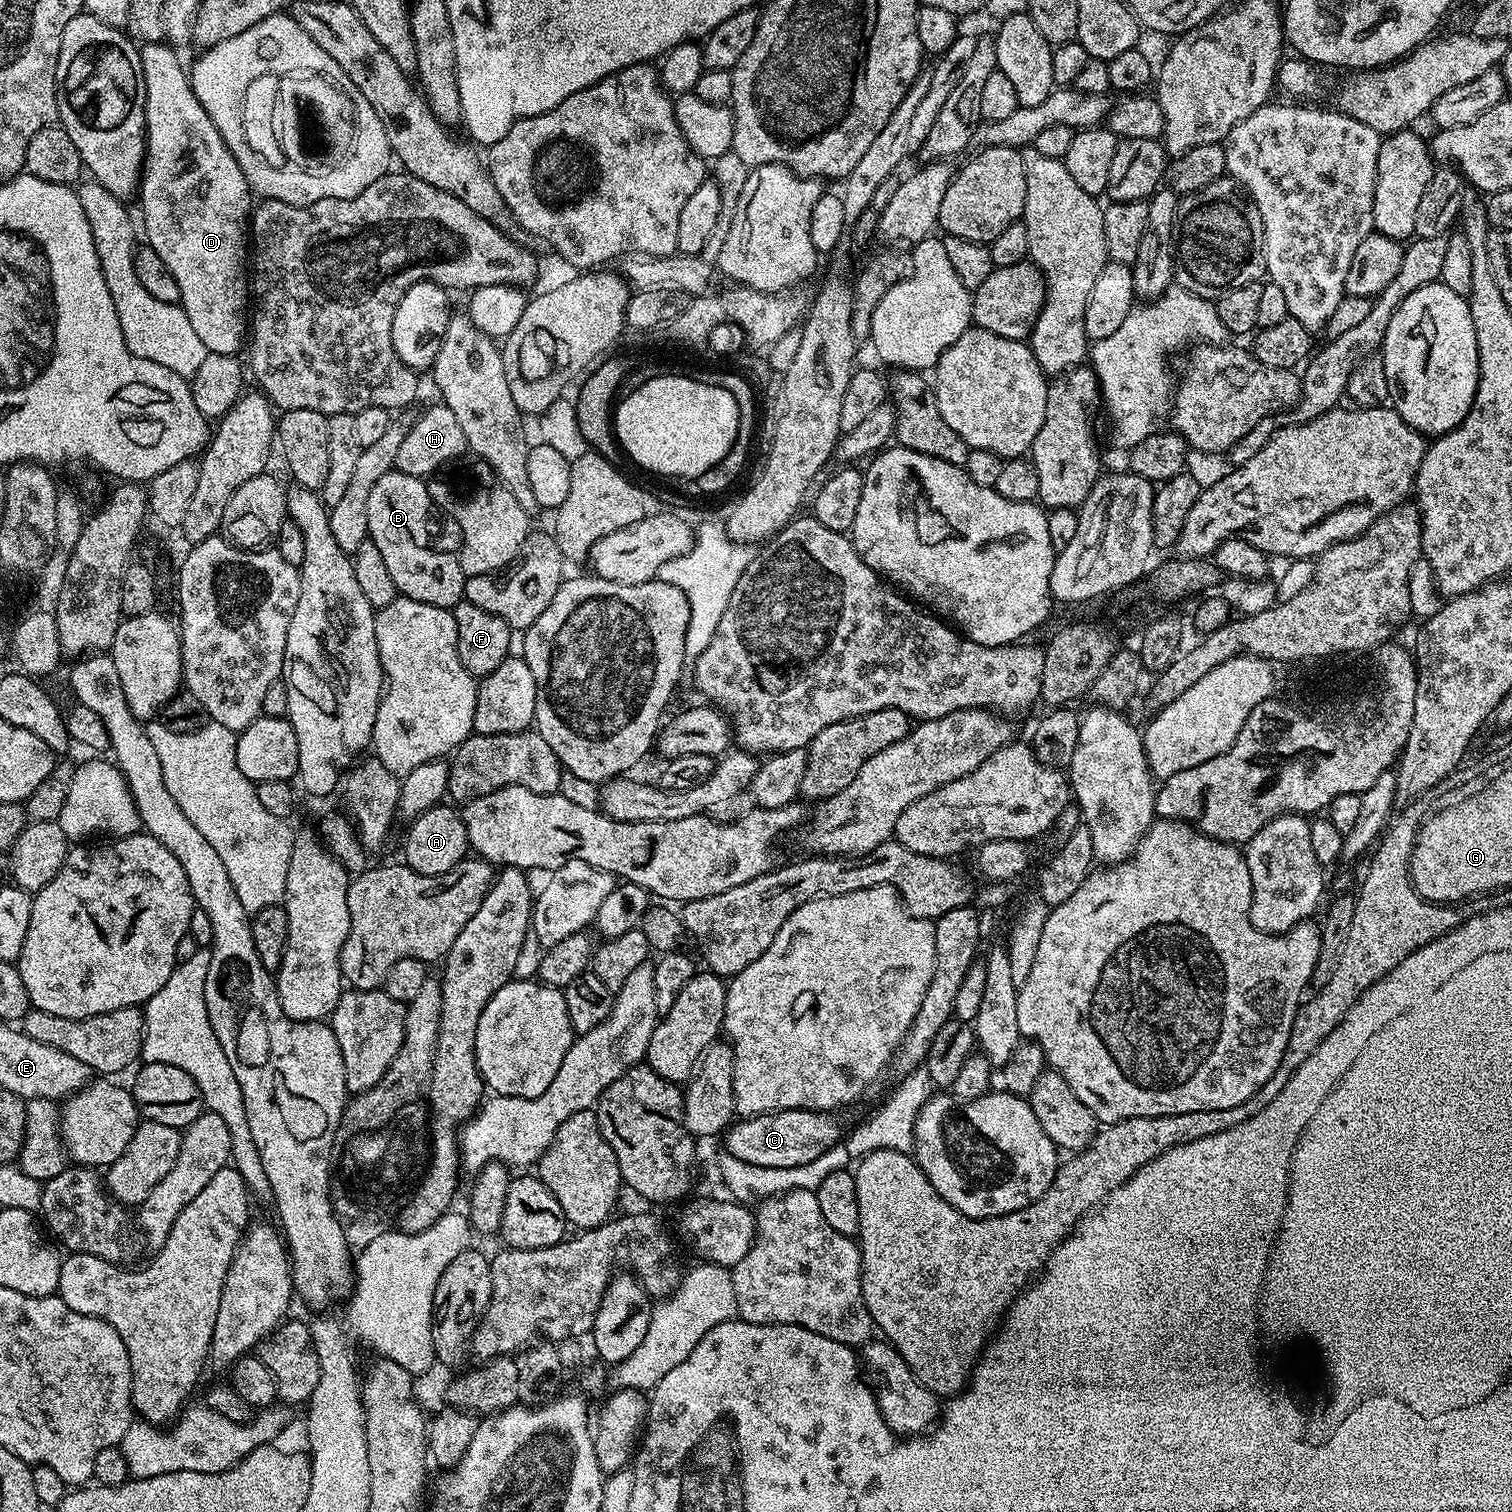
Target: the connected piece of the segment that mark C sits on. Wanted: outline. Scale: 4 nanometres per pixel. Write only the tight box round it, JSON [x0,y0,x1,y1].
[723,1108,842,1166]

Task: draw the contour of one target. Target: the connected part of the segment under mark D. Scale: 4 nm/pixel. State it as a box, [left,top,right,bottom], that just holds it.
[138,42,254,356]

